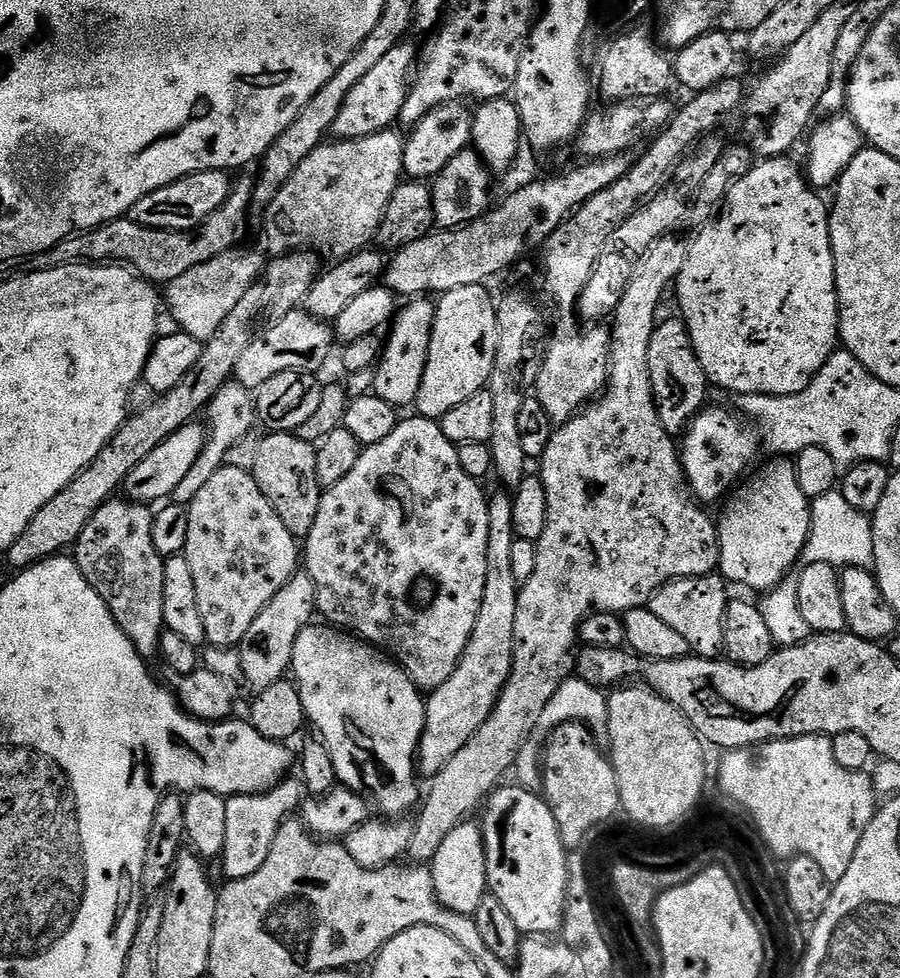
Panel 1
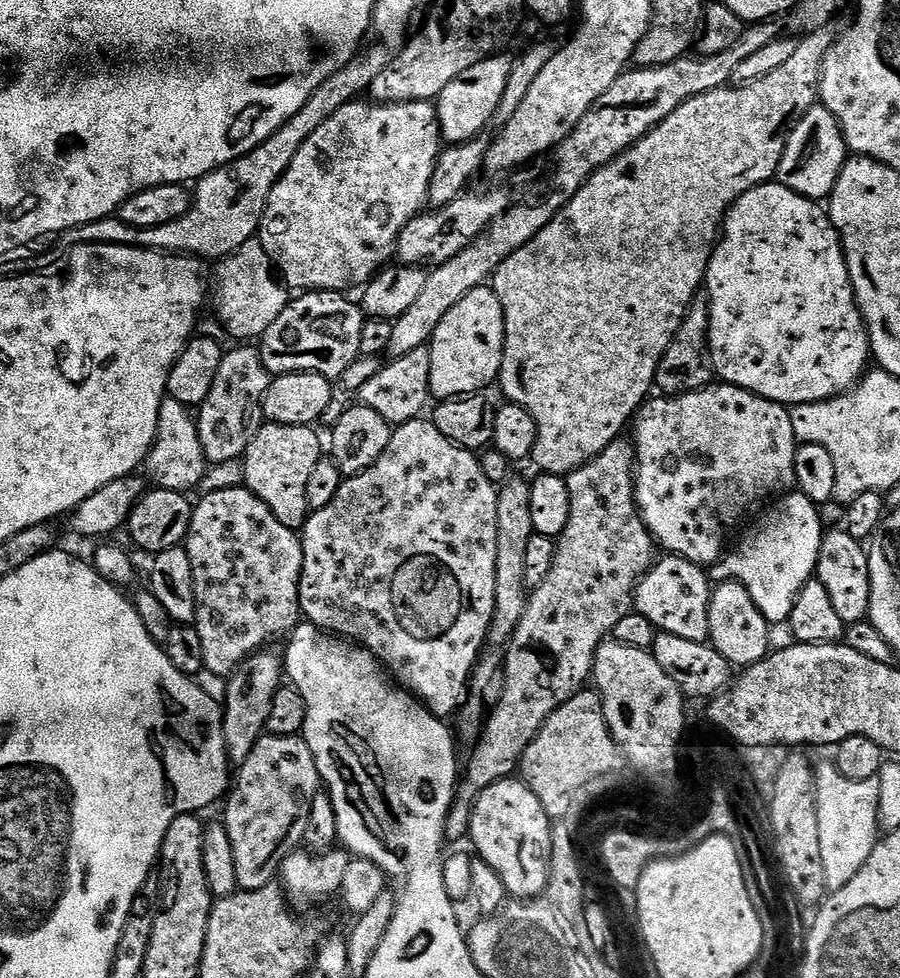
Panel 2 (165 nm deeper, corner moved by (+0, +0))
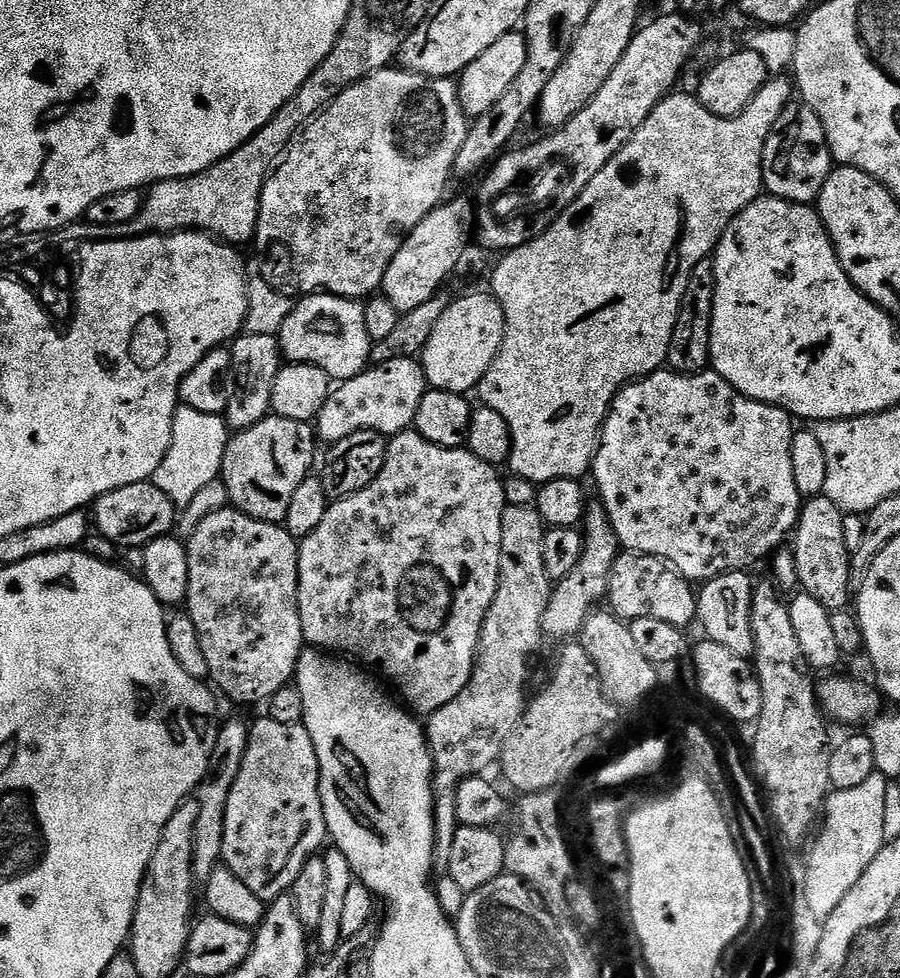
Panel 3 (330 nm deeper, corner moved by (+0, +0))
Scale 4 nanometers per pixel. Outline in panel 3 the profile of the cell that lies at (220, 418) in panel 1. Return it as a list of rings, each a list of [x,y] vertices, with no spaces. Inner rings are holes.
[[[245,331],[231,341],[232,370],[234,383],[232,397],[228,403],[226,421],[229,429],[239,430],[254,426],[272,411],[270,390],[274,390],[274,378],[282,367],[280,342],[270,334],[254,334]]]

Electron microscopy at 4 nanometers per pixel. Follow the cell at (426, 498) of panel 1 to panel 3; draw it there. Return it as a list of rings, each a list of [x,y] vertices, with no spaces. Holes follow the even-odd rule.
[[[414,430],[399,432],[391,437],[388,440],[382,470],[378,470],[374,482],[358,490],[358,494],[347,496],[344,500],[331,501],[326,510],[326,518],[322,518],[318,530],[314,530],[314,534],[303,537],[299,541],[298,610],[302,618],[305,645],[321,649],[329,654],[351,658],[361,665],[369,664],[369,666],[364,665],[369,669],[377,668],[404,695],[403,703],[412,704],[408,706],[413,713],[431,714],[442,710],[446,702],[454,702],[454,698],[462,694],[466,682],[470,682],[470,674],[476,665],[476,651],[480,645],[482,622],[498,590],[500,555],[502,554],[502,514],[506,503],[504,501],[505,481],[496,472],[499,471],[493,465],[482,462],[482,458],[468,451],[467,447],[434,446],[434,442],[426,442],[426,438],[422,438],[422,434]]]

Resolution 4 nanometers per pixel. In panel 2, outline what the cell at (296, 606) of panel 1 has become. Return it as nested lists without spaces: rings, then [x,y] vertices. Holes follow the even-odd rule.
[[[261,650],[245,660],[228,680],[228,693],[222,705],[224,713],[224,737],[228,759],[233,765],[239,766],[250,758],[250,750],[265,735],[268,727],[270,702],[274,702],[274,694],[282,686],[282,677],[285,675],[284,661],[281,653]]]

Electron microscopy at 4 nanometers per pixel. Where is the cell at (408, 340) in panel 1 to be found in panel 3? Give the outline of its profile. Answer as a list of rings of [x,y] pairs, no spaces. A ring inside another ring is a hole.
[[[394,358],[381,364],[372,364],[354,378],[343,381],[328,393],[328,401],[322,406],[314,421],[317,437],[331,446],[358,434],[358,430],[381,432],[385,438],[407,432],[412,428],[414,414],[424,393],[429,391],[424,376],[424,365],[416,358]]]

